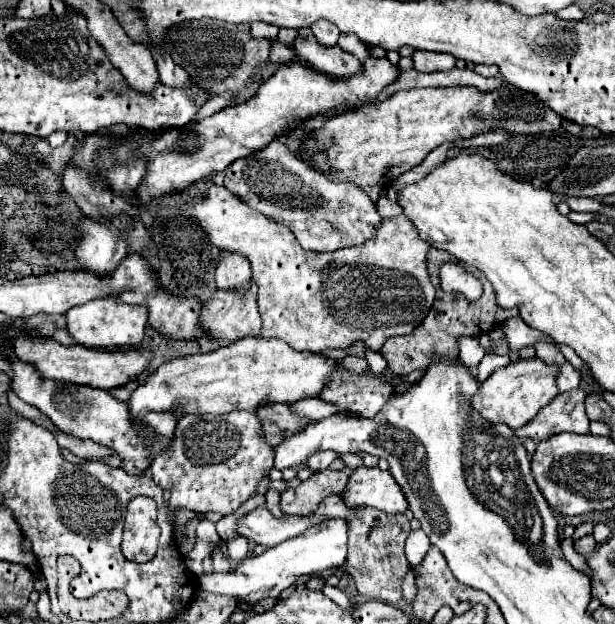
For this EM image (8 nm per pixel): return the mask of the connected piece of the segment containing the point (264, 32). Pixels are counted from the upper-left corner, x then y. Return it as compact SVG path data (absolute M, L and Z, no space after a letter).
M255 21L251 23L251 35L253 37L259 37L259 39L269 39L273 41L279 33L279 27L271 25L271 23L263 23L263 21Z

